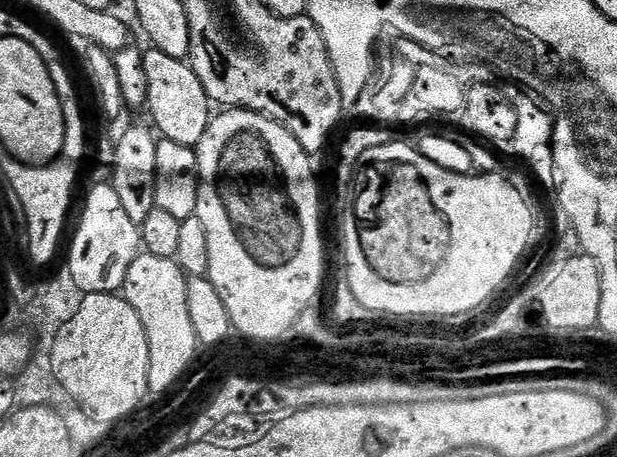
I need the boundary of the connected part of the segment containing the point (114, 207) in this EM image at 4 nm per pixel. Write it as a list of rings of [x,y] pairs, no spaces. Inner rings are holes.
[[[96,184],[89,190],[82,220],[70,243],[68,270],[72,281],[76,281],[79,289],[87,295],[118,293],[122,290],[124,277],[128,277],[132,261],[140,253],[140,227],[128,217],[128,213],[124,213],[124,205],[120,205],[120,197],[116,197],[113,185]]]

